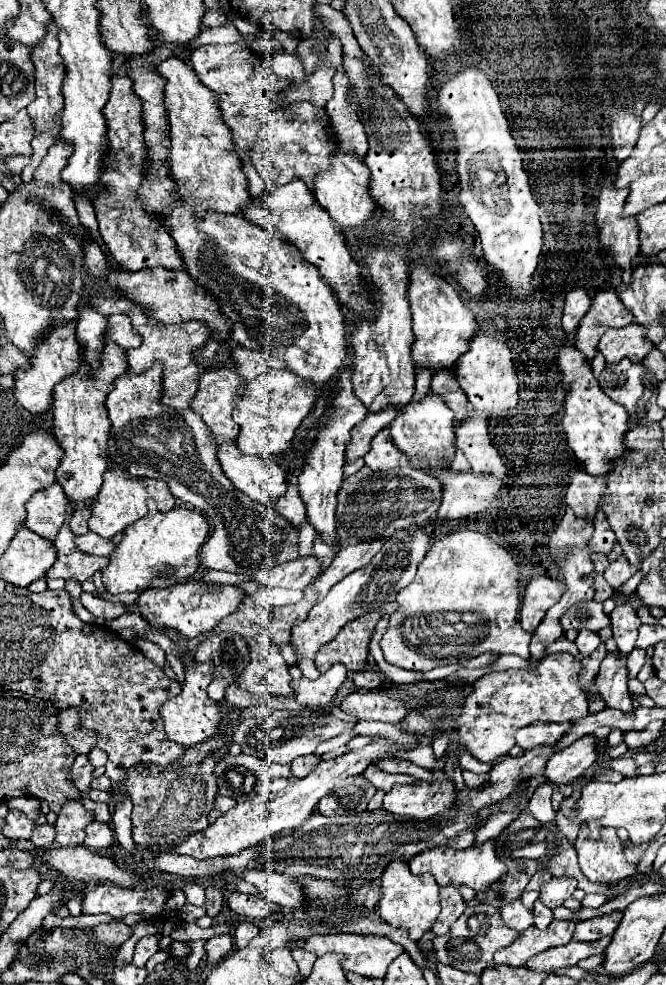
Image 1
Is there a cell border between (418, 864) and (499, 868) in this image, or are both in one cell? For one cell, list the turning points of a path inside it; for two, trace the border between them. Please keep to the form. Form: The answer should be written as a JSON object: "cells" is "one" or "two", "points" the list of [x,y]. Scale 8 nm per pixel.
{"cells":"one","points":[[419,858],[438,858]]}

